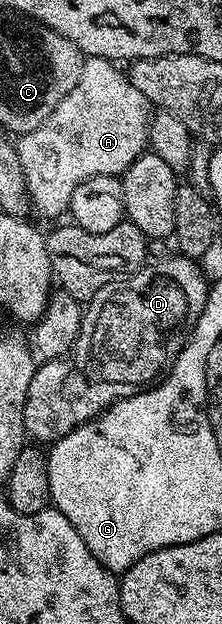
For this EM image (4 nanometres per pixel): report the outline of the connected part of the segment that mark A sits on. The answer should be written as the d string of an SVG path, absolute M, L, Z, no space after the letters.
M87 58L80 69L80 77L76 85L52 109L52 113L36 129L32 129L27 135L17 140L20 169L26 182L26 191L30 195L30 205L35 212L54 219L57 215L65 216L70 210L72 193L76 185L80 185L86 179L97 175L124 174L148 147L146 130L150 128L151 104L146 102L144 93L132 85L129 74L122 71L121 66L115 65L109 59Z

